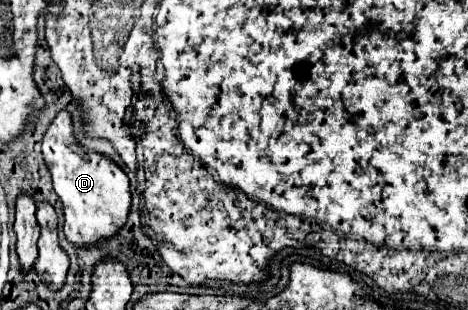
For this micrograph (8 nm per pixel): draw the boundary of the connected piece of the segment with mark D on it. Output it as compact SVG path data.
M60 111L48 127L42 141L44 161L52 173L54 191L64 205L64 235L80 249L94 247L104 239L114 237L128 221L130 215L130 181L126 173L110 159L90 153L80 147L72 133L72 117L68 111Z

